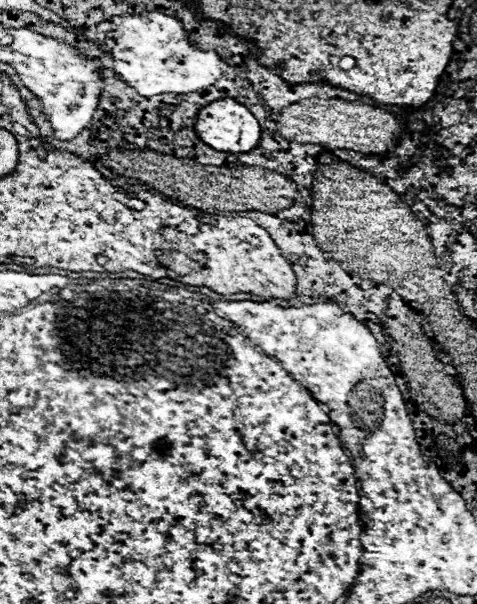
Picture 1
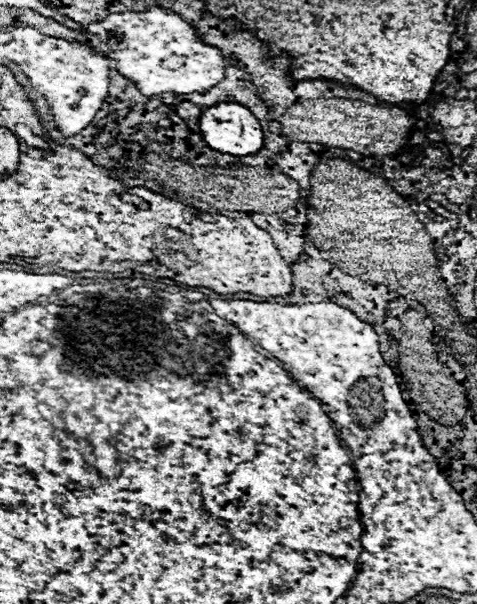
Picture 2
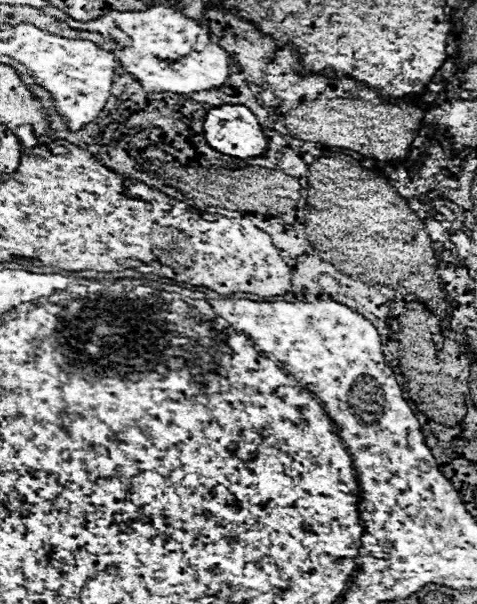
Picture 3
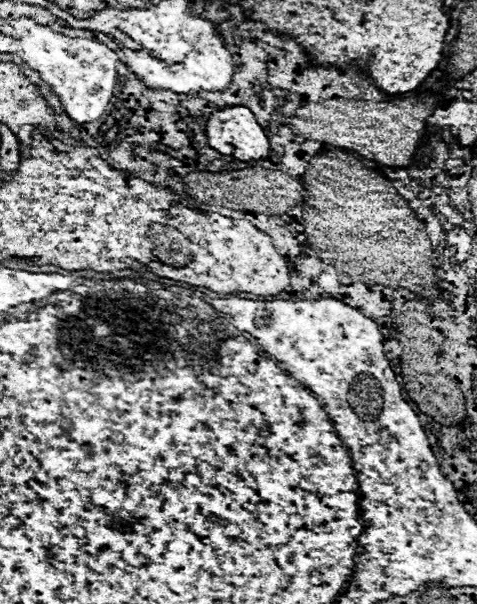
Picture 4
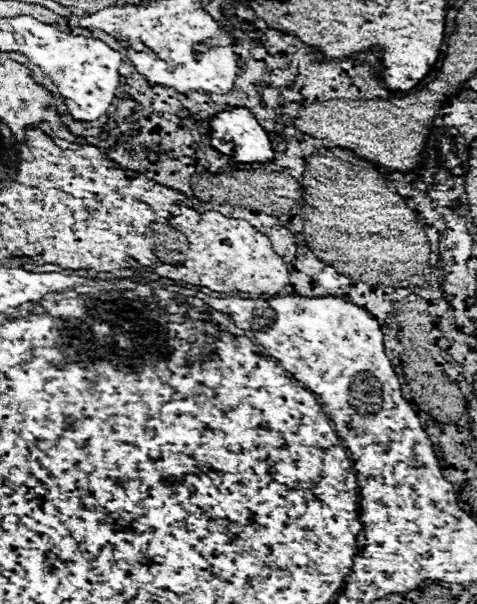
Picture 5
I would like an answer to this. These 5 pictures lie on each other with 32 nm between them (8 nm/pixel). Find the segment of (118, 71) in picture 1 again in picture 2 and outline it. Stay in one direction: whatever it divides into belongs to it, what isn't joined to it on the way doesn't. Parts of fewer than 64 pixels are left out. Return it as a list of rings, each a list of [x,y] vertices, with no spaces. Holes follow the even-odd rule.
[[[156,6],[148,12],[124,12],[124,14],[110,14],[106,20],[96,22],[96,24],[88,24],[84,26],[84,30],[88,34],[96,34],[98,38],[104,40],[112,40],[116,38],[122,46],[122,52],[114,52],[116,54],[116,70],[132,80],[138,90],[144,96],[154,96],[154,94],[164,94],[164,92],[174,92],[174,94],[190,94],[190,92],[200,92],[217,84],[224,78],[223,70],[218,70],[223,65],[224,59],[218,58],[216,48],[208,48],[202,44],[202,40],[196,36],[198,30],[188,26],[178,14],[168,14],[164,8]]]

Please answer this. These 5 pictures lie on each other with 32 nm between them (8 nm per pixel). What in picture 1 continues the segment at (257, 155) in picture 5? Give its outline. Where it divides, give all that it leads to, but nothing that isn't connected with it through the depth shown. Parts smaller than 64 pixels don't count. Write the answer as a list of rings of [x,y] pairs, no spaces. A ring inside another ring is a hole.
[[[232,98],[214,100],[212,104],[200,108],[196,114],[194,132],[200,136],[200,140],[204,144],[208,144],[220,152],[248,152],[248,150],[256,148],[256,144],[260,140],[258,120],[250,114],[250,110],[246,106],[242,106],[240,102],[236,102]]]

